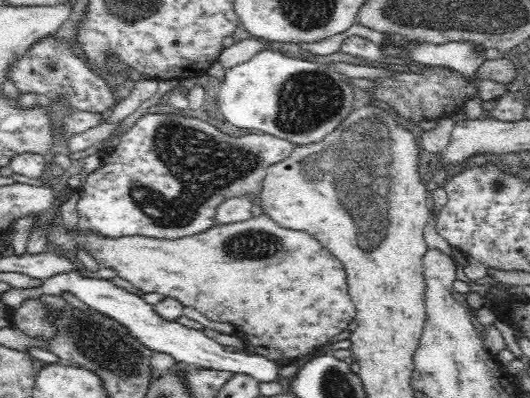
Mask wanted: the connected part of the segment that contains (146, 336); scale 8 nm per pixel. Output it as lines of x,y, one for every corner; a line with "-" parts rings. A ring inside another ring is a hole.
64,271
64,273
54,273
46,279
39,281
37,295
42,293
50,293
51,295
62,295
70,293
74,295
78,301
82,301
88,305
91,310
102,313
120,323
126,332
130,332
132,338
138,340
142,345
153,349
156,352
168,353
177,361
184,361
196,366
218,368
220,370
228,370
232,373
246,374
255,377
259,382
280,381
280,369
276,362
265,354
244,351
228,351
220,343
207,337
203,331
186,327
177,321
168,321
158,317
150,305
143,299
130,293
108,279
100,279
100,277
88,277
84,271

